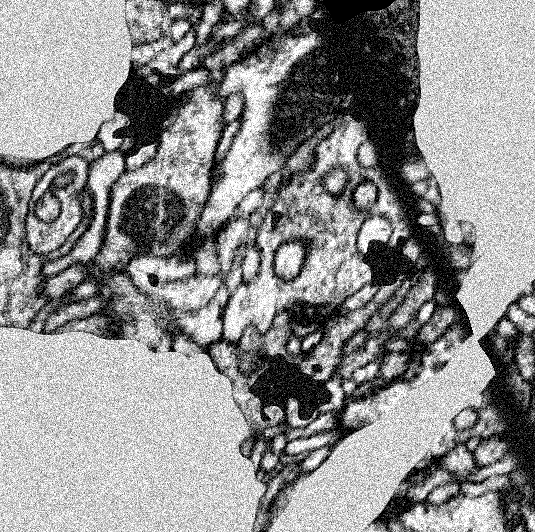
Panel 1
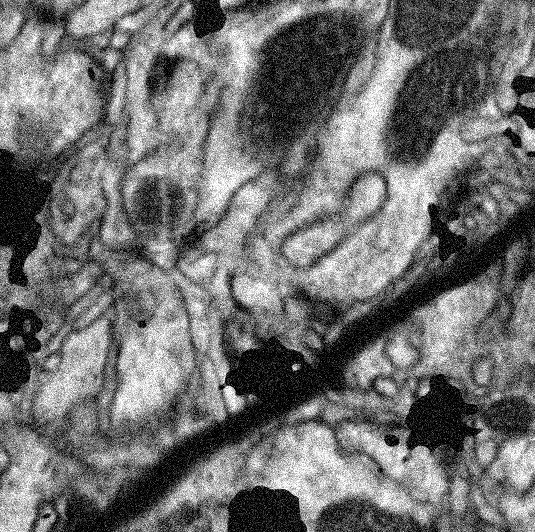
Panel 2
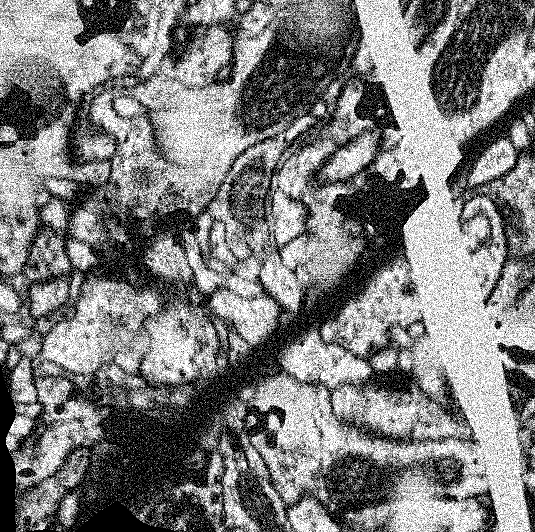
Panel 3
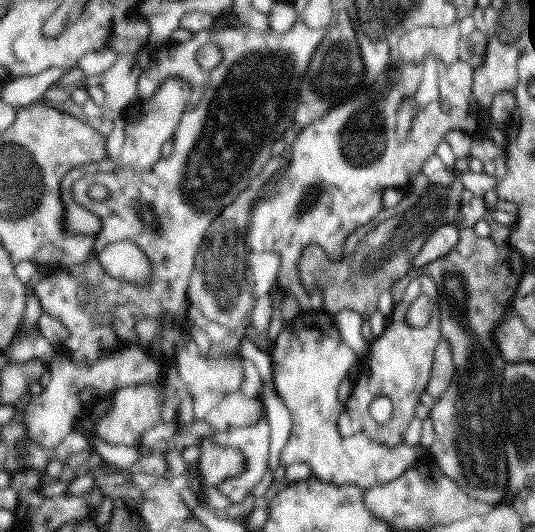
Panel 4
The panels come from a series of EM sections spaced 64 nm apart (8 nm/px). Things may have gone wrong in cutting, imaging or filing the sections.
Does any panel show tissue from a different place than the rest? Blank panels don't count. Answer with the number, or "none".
none

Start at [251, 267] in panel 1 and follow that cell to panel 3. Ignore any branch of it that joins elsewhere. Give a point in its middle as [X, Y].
[290, 219]

